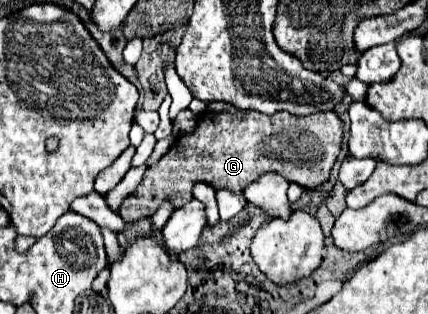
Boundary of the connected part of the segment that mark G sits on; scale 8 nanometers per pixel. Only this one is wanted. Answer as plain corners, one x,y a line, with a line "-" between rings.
247,111
245,119
233,119
227,113
201,113
195,133
177,137
177,143
143,175
143,181
135,195
127,197
119,215
127,221
139,221
153,217
163,201
171,201
173,209
193,199
193,185
207,183
215,191
229,189
243,193
249,183
257,181
265,173
279,173
289,183
297,183
303,189
321,187
333,169
333,163
341,151
343,121
335,111
297,117
287,111
279,111
271,117
257,111

